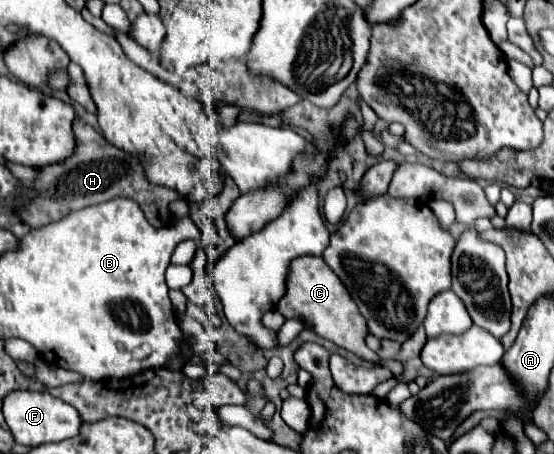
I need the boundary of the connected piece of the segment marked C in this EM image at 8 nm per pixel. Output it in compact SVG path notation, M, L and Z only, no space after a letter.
M297 257L291 263L291 273L287 279L287 291L277 303L277 311L285 319L303 319L307 327L311 327L319 337L355 353L363 361L375 363L377 355L367 347L365 337L369 335L369 327L365 325L365 317L361 317L355 301L349 291L341 283L341 279L329 269L323 257Z

